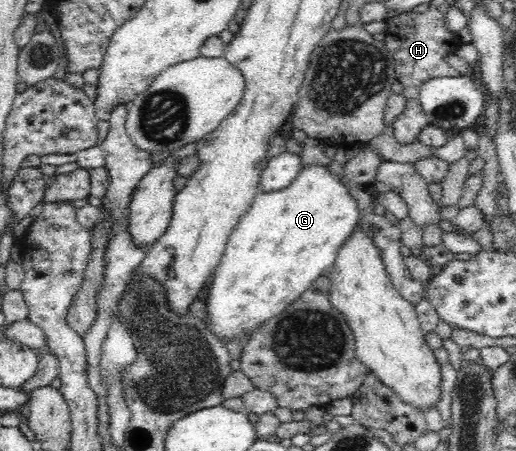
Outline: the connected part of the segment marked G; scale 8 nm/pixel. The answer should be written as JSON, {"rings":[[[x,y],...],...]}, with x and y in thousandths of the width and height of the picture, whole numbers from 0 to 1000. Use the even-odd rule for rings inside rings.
{"rings":[[[552,335],[519,353],[504,392],[508,424],[496,428],[488,457],[446,517],[403,641],[399,718],[430,761],[473,734],[484,745],[510,714],[543,696],[647,585],[659,550],[688,514],[698,488],[694,452],[659,395],[663,390],[643,386],[628,364],[587,370],[583,344],[566,337]]]}

